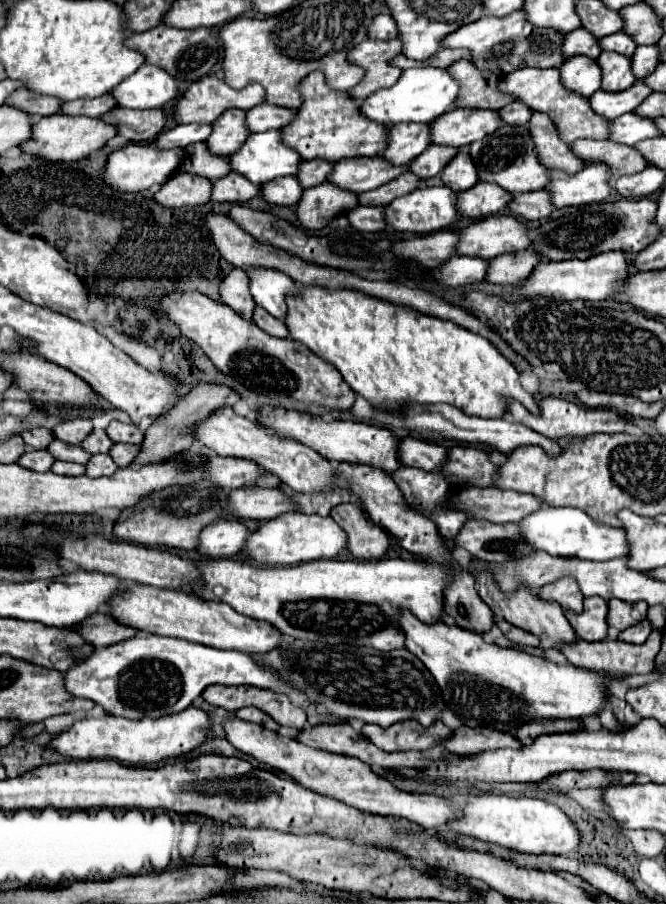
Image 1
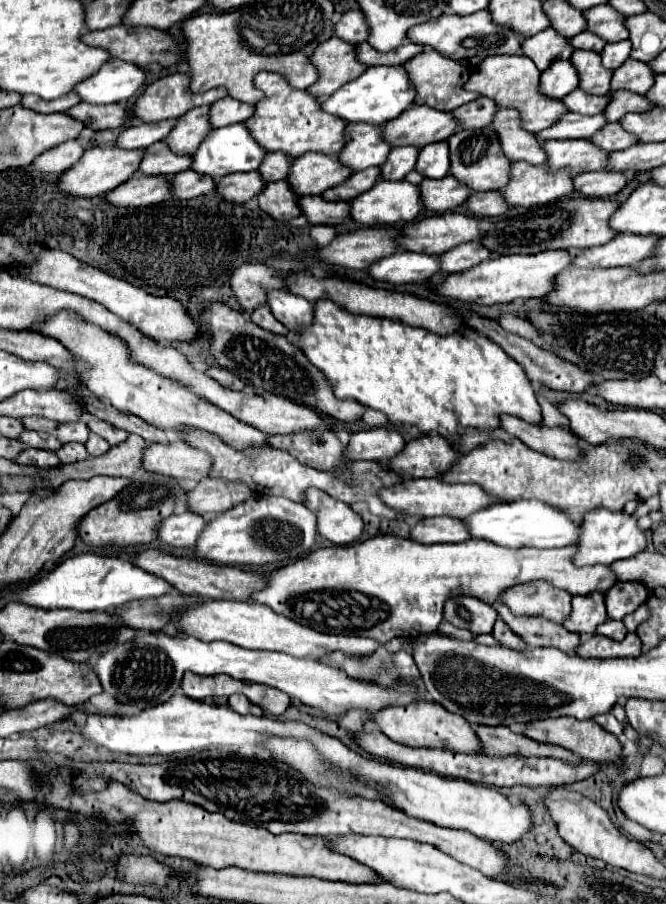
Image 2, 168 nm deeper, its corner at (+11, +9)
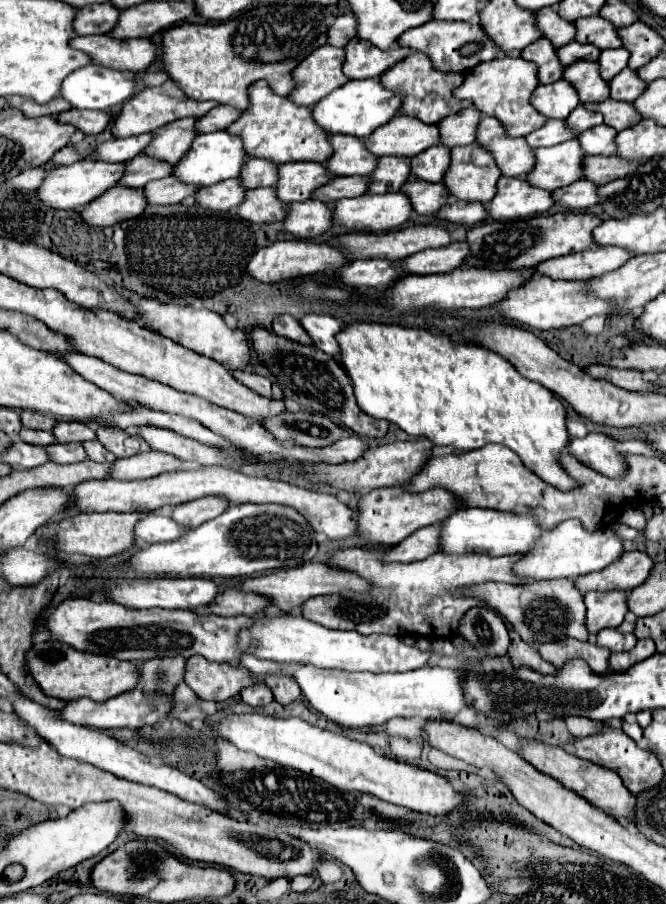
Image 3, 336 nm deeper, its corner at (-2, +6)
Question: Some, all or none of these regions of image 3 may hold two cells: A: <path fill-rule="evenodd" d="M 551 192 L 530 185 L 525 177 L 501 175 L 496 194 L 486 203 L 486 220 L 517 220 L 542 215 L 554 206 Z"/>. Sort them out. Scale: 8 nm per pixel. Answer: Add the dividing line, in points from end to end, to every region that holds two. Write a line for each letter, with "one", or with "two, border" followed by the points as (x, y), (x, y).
A: one

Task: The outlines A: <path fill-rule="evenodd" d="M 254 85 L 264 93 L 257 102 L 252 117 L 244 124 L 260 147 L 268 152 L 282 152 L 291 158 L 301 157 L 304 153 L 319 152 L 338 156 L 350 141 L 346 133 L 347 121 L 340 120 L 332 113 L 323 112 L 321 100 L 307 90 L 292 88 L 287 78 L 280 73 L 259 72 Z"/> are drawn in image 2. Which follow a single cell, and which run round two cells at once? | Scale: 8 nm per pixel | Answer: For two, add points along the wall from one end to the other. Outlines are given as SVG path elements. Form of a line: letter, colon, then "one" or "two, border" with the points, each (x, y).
A: one

